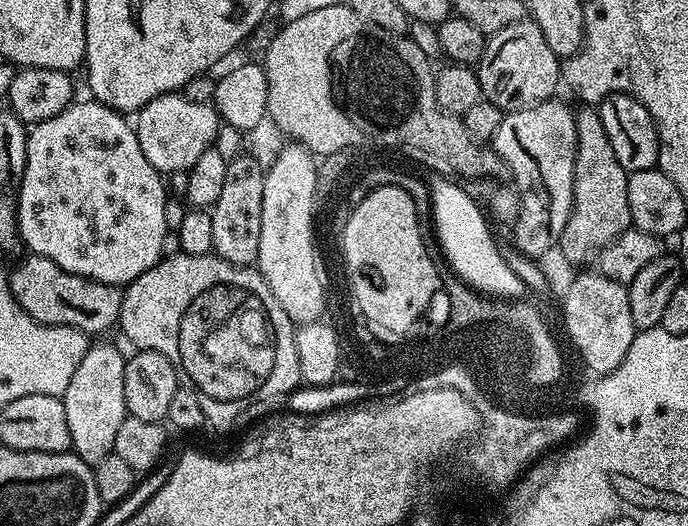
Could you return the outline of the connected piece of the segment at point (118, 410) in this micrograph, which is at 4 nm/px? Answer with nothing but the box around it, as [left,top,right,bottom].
[63,343,128,466]

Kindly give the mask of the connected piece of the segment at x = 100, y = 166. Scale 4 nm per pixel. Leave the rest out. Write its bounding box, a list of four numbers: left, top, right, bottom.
[14,98,168,286]

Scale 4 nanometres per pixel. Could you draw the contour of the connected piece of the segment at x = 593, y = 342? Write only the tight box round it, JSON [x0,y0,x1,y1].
[562,270,637,375]

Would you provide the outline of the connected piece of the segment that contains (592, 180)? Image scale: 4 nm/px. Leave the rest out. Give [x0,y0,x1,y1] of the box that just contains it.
[559,106,632,266]

